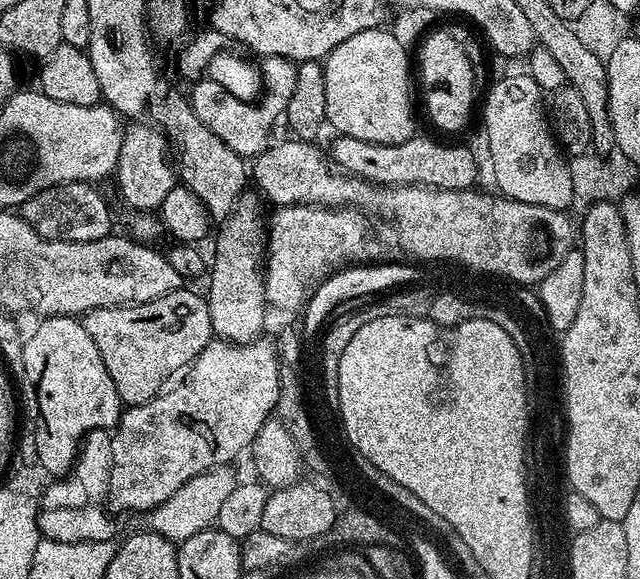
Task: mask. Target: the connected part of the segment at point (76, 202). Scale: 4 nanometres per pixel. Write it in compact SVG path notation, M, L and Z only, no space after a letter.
M90 182L57 184L21 205L20 215L32 226L32 230L36 230L36 234L49 240L96 242L111 235L112 228L110 228L110 208L106 205L105 198L94 188L97 187Z

